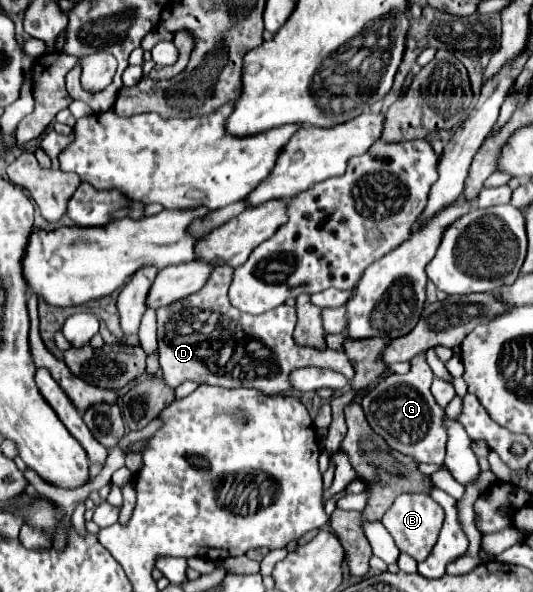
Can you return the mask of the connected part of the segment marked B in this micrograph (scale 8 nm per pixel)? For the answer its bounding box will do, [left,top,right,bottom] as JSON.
[382,494,444,562]

